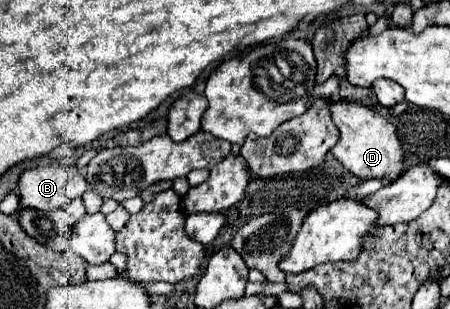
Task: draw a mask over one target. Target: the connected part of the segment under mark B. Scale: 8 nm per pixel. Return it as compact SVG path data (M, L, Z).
M48 165L24 171L18 179L20 205L38 211L54 211L80 197L88 189L76 167Z

